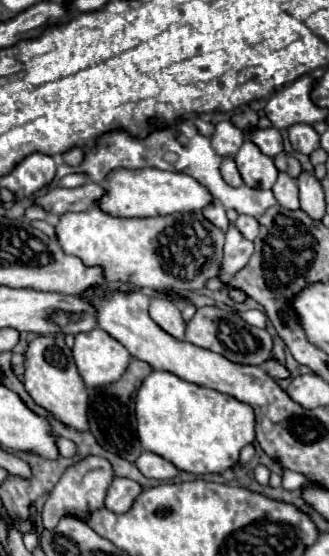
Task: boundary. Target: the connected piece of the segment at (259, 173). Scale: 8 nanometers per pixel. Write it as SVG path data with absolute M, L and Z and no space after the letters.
M246 140L242 144L242 148L236 152L234 162L236 162L238 172L246 186L260 188L260 190L268 190L274 186L278 170L274 166L272 158L264 156L254 142Z

